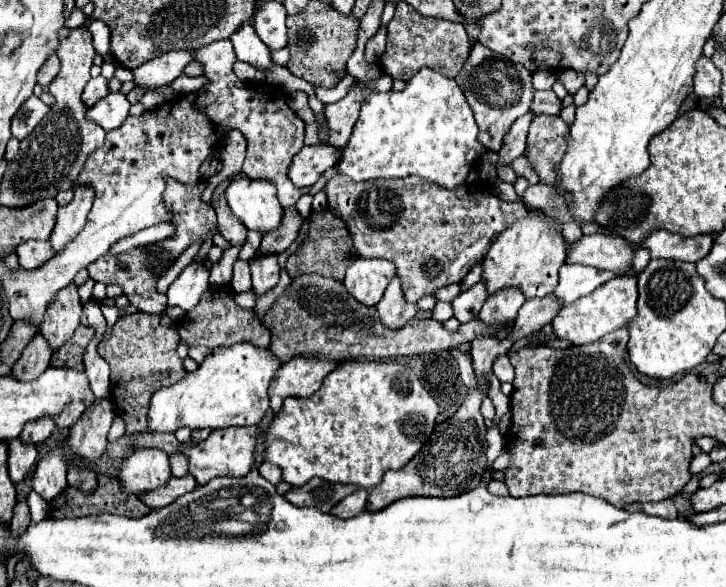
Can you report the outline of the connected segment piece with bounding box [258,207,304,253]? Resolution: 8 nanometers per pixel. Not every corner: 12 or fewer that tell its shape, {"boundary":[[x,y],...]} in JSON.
{"boundary":[[284,209],[280,227],[264,235],[258,253],[282,253],[298,237],[304,219]]}

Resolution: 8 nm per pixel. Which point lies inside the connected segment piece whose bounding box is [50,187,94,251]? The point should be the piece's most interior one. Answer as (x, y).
(71, 218)

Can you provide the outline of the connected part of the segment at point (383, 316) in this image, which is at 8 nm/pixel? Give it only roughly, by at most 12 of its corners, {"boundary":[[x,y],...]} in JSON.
{"boundary":[[394,277],[376,305],[390,329],[404,327],[420,311],[406,301]]}

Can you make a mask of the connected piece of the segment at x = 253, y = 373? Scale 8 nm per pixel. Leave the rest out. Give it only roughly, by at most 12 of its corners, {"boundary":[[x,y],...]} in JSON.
{"boundary":[[216,347],[152,395],[148,431],[258,425],[282,361]]}

